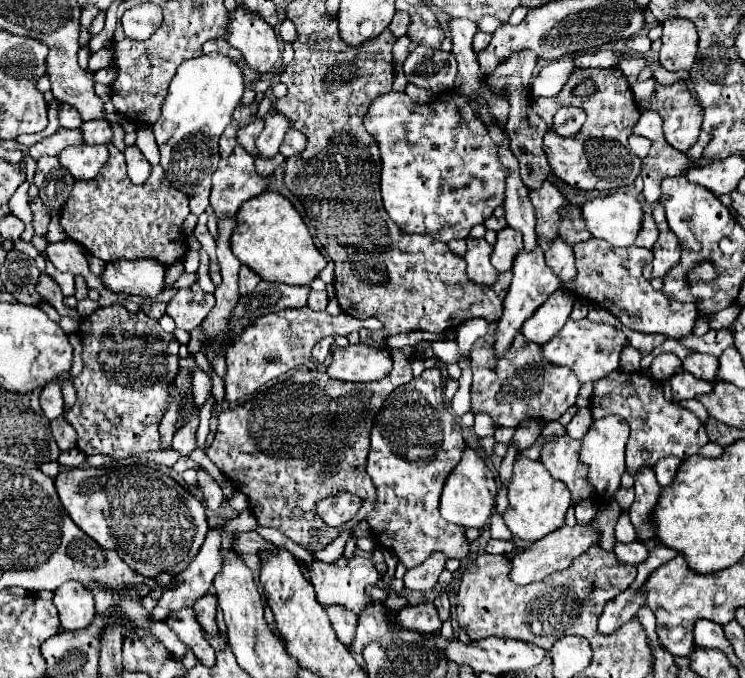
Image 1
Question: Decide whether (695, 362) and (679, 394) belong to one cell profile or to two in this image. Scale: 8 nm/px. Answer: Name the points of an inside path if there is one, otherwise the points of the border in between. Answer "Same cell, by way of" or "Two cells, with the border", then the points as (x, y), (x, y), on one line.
Two cells, with the border (683, 370), (687, 371), (688, 373), (692, 373), (694, 377), (699, 377), (700, 379), (705, 379), (706, 381), (715, 382)

